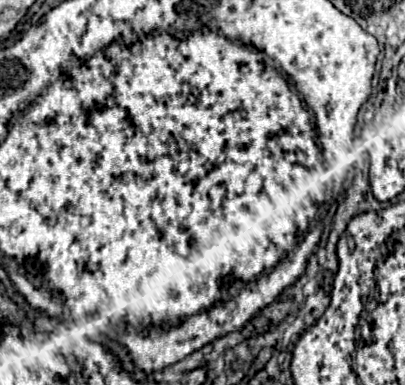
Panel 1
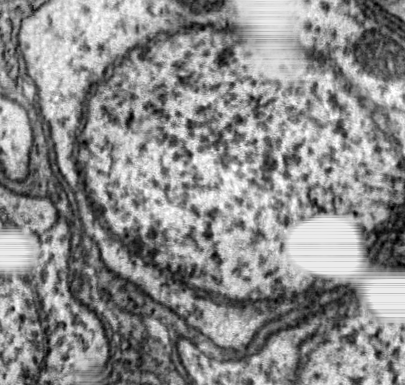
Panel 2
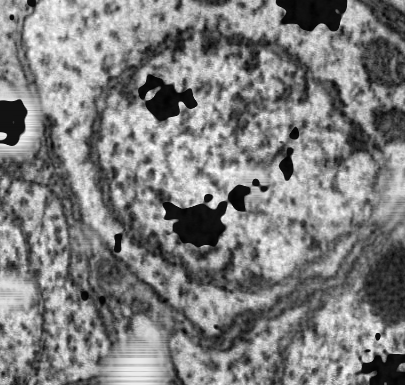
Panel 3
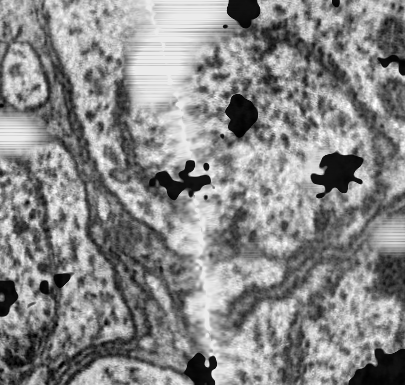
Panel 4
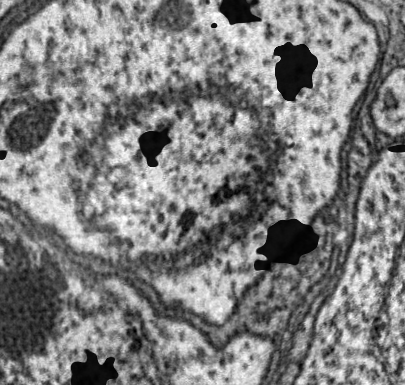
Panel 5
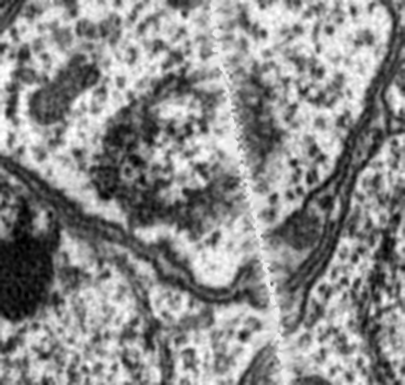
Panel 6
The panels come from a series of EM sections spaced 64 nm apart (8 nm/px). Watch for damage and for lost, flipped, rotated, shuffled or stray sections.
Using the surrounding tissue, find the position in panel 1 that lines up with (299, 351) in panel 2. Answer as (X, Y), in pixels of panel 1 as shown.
(94, 363)

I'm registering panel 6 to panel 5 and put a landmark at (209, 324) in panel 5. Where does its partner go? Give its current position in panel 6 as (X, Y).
(206, 299)

